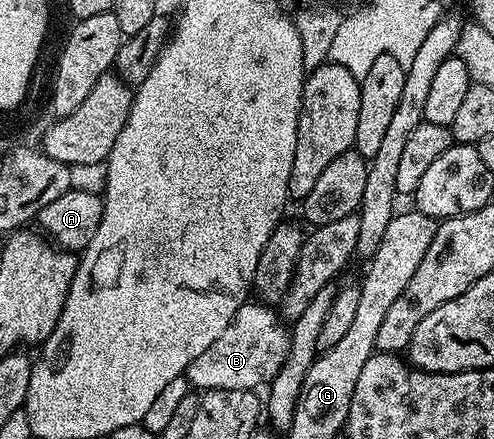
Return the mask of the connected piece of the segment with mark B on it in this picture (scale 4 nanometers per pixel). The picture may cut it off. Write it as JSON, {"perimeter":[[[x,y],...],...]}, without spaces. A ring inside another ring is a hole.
{"perimeter":[[[246,302],[239,306],[235,318],[231,318],[231,326],[191,362],[187,379],[194,389],[208,390],[254,390],[268,386],[278,374],[287,358],[290,329],[283,323],[282,317],[272,312],[272,307],[264,303]]]}

